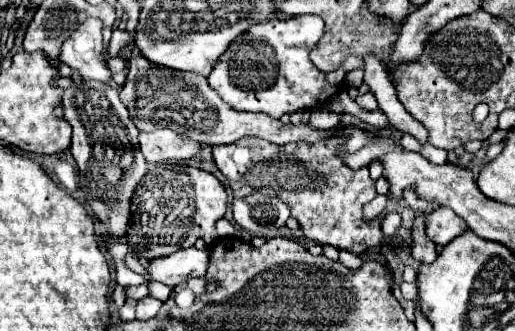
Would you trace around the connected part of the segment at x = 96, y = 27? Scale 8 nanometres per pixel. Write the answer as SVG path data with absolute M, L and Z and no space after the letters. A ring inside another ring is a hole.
M88 18L64 42L58 58L72 70L78 70L84 80L110 84L112 72L102 58L102 50L102 22L98 18Z

